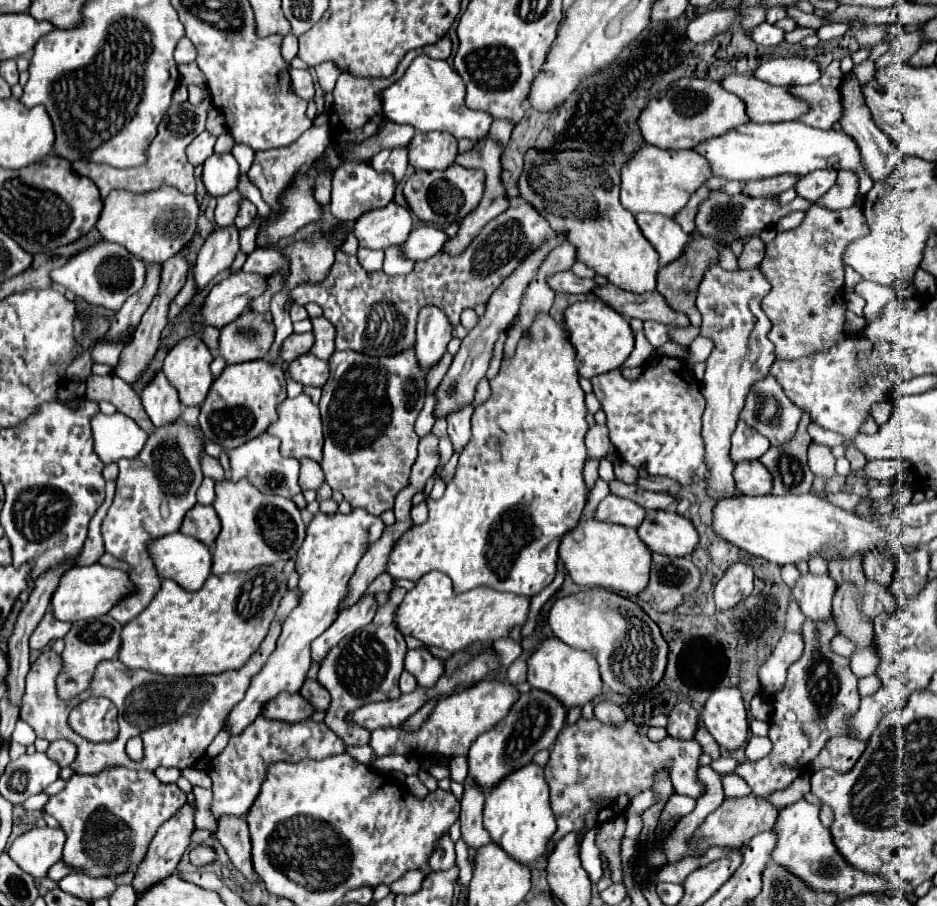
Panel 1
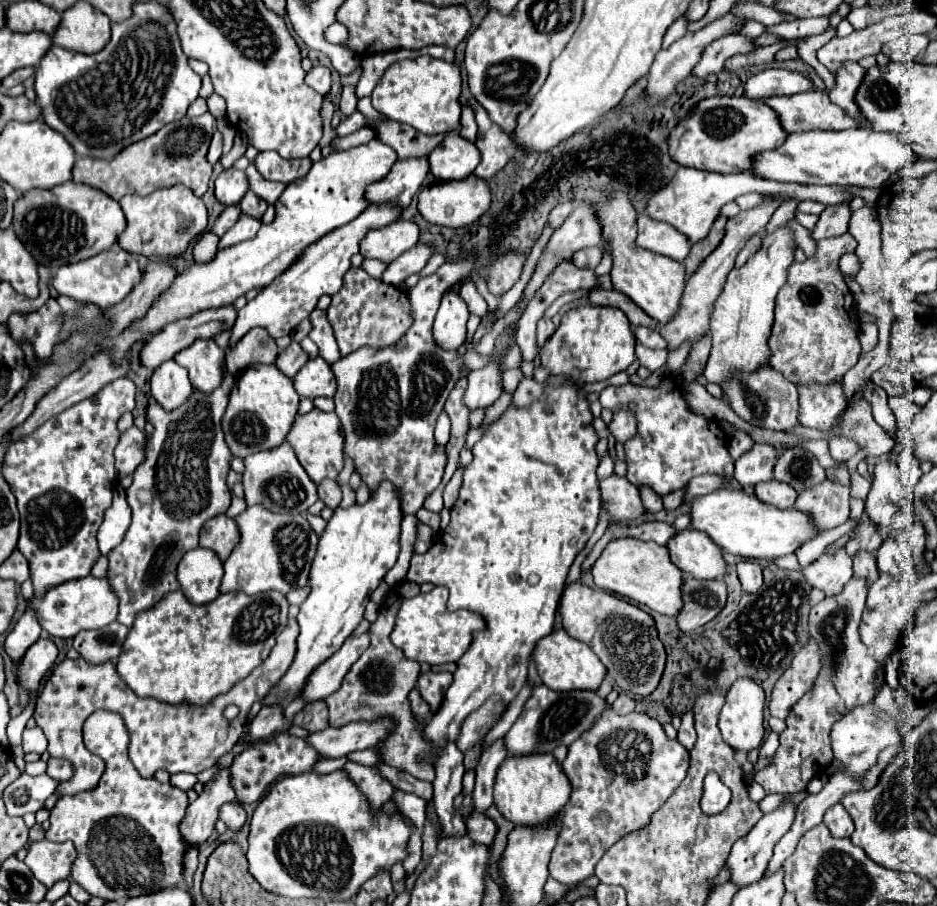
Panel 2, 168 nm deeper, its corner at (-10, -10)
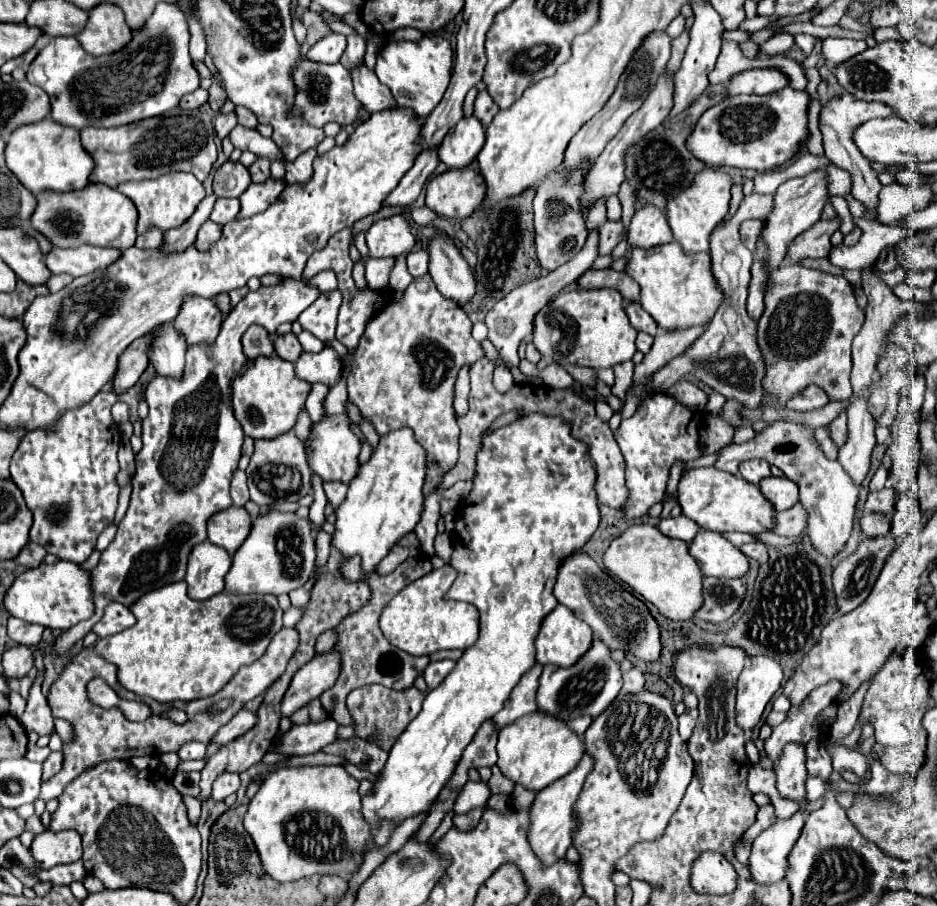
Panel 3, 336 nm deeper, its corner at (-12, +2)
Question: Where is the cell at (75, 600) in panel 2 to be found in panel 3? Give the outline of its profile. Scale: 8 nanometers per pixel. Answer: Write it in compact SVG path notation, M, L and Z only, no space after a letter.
M59 560L55 564L41 564L37 568L25 570L23 574L17 576L13 586L7 590L5 608L15 618L35 622L47 628L67 630L77 622L87 620L95 614L91 572L67 560Z

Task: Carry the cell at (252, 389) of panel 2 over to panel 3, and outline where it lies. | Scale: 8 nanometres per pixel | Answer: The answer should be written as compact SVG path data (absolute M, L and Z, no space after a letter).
M259 356L249 362L249 366L233 382L233 412L241 424L245 436L257 438L275 438L283 432L289 432L299 416L299 410L305 404L305 398L311 390L311 384L297 378L291 362L281 360L279 356Z

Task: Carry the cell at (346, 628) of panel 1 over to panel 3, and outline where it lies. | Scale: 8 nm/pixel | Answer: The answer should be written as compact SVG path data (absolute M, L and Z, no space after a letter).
M329 650L317 654L309 660L291 680L291 686L283 698L281 712L283 716L291 716L295 710L303 708L311 700L319 698L325 690L329 690L341 672L341 654L339 650Z

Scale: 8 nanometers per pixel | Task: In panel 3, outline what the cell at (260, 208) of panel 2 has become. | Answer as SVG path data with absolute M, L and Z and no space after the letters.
M257 160L253 166L249 166L249 172L251 172L251 180L255 184L267 182L267 178L269 178L269 164L267 164L267 160Z

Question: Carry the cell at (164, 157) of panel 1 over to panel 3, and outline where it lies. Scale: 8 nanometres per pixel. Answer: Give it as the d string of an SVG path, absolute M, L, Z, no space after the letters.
M173 108L163 116L155 116L151 120L139 120L123 128L83 128L81 144L95 162L89 180L107 184L111 188L117 188L121 182L127 180L157 178L171 170L191 172L203 182L211 172L213 162L217 160L213 118L201 112L199 108L197 110Z

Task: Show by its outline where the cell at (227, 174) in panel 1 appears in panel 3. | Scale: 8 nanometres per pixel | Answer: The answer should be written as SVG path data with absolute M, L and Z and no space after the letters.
M225 162L215 172L213 192L221 198L239 198L251 184L249 170L241 162Z

